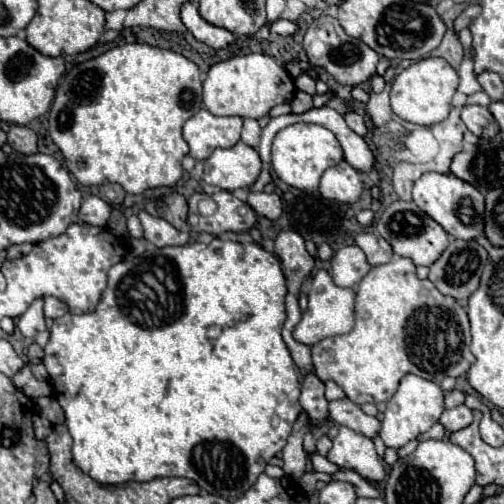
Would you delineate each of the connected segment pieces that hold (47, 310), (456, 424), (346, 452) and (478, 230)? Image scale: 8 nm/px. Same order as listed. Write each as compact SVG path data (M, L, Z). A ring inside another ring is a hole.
M46 296L44 302L46 302L46 306L44 306L44 316L46 318L60 318L64 312L68 312L66 302L62 302L62 300L54 298L54 296Z
M464 404L462 406L456 406L452 410L444 410L442 416L440 416L440 424L448 430L448 432L456 432L456 430L462 430L466 426L472 424L472 410L466 408Z
M340 426L340 432L332 442L334 444L326 456L332 464L354 470L370 482L382 482L386 478L382 460L374 450L372 438Z
M422 174L412 190L412 200L416 206L436 220L452 238L474 240L484 236L484 196L474 186L466 186L460 178L446 174Z

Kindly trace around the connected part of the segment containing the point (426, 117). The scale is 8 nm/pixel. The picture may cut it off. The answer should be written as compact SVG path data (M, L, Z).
M424 58L400 72L390 90L392 110L406 122L430 126L448 118L452 96L458 88L458 74L444 58Z

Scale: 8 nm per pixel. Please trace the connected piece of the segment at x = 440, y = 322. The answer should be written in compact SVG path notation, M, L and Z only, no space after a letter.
M396 258L396 260L388 262L388 264L374 266L374 268L362 278L362 282L360 282L358 288L356 288L356 310L354 310L354 312L356 312L356 326L352 328L352 332L348 332L348 334L344 334L344 336L324 338L322 342L314 344L314 346L312 346L312 362L314 362L316 374L318 374L318 378L320 378L322 382L334 380L334 382L346 392L346 396L348 396L354 404L358 404L358 406L364 404L364 402L374 402L374 404L378 404L378 402L388 402L388 400L394 396L400 380L402 380L406 374L416 374L416 376L420 376L420 378L424 378L424 380L438 382L438 380L444 378L444 376L452 376L452 378L464 376L464 374L468 372L468 368L472 366L472 362L474 362L474 356L472 356L472 352L470 352L470 340L472 340L472 338L470 338L470 322L468 322L466 310L464 310L454 298L440 294L430 280L418 280L418 278L416 278L416 266L414 266L408 258Z

